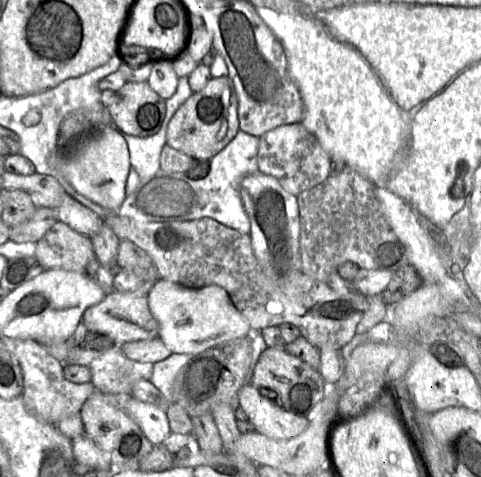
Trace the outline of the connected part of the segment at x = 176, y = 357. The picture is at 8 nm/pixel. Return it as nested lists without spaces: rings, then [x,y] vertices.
[[[172,353],[165,360],[153,364],[150,382],[159,390],[169,404],[175,403],[173,385],[178,372],[195,356]]]

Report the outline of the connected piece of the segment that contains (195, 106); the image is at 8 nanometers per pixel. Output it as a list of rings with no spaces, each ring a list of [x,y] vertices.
[[[228,77],[211,78],[206,86],[193,92],[171,118],[166,133],[166,145],[194,160],[210,160],[239,131],[238,101]]]

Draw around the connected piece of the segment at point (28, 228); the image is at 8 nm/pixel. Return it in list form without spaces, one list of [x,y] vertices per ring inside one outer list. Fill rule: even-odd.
[[[36,207],[28,221],[9,228],[9,240],[17,243],[36,243],[57,221],[54,208]]]

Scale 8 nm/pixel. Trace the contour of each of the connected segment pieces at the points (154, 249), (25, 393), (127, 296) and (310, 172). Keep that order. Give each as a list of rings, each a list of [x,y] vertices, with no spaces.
[[[117,213],[98,215],[119,238],[128,240],[142,249],[153,261],[161,279],[186,288],[199,289],[209,285],[222,287],[235,308],[246,318],[250,327],[262,331],[270,326],[290,323],[296,326],[303,337],[318,349],[342,349],[356,334],[370,330],[383,321],[388,321],[388,305],[380,295],[365,296],[357,291],[340,294],[327,283],[308,275],[298,274],[284,282],[274,282],[262,270],[254,255],[250,235],[227,227],[213,219],[201,218],[190,221],[167,221],[139,223]]]
[[[8,337],[3,349],[14,355],[21,368],[23,375],[21,396],[26,410],[44,422],[56,425],[62,419],[79,413],[84,402],[95,391],[91,383],[76,384],[66,380],[63,365],[47,352],[45,346],[33,340]]]
[[[112,291],[106,294],[98,304],[84,311],[81,321],[88,332],[104,334],[118,345],[153,339],[159,335],[159,326],[149,309],[147,296],[134,293]]]
[[[299,122],[279,126],[259,137],[257,164],[261,173],[274,177],[283,189],[298,196],[325,181],[333,162],[316,137]]]

